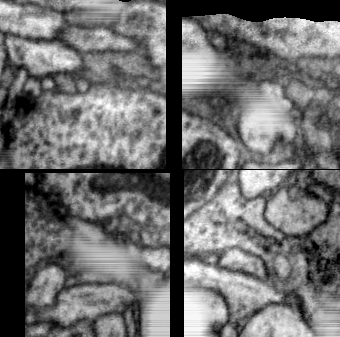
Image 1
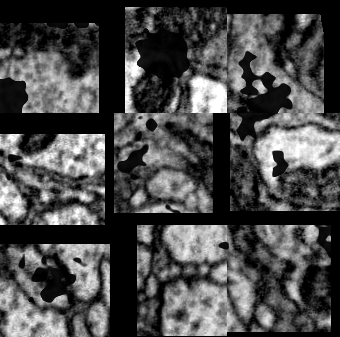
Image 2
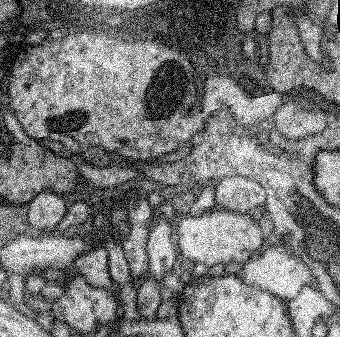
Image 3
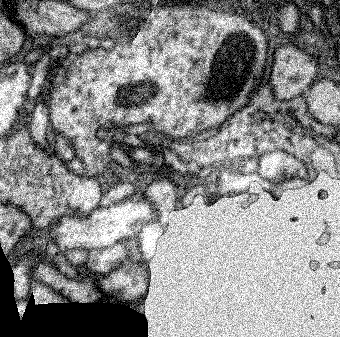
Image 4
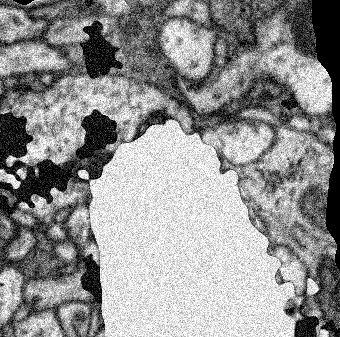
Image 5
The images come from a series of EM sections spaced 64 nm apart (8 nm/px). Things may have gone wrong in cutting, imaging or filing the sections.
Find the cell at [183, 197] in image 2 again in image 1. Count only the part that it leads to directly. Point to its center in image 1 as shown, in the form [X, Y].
[235, 260]

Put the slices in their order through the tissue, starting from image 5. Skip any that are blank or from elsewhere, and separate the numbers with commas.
5, 1, 4, 3, 2

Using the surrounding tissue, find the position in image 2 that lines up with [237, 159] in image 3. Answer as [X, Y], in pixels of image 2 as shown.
[174, 148]

